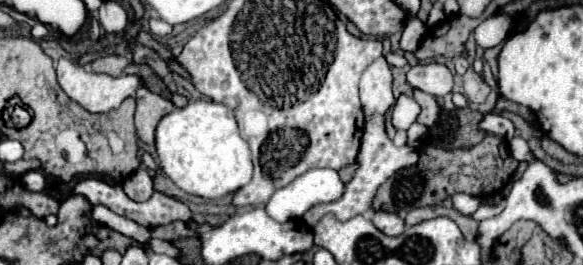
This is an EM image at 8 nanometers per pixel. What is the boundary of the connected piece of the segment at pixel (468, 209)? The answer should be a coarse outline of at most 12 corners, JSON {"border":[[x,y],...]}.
{"border":[[455,194],[453,208],[471,216],[481,200],[469,194]]}

